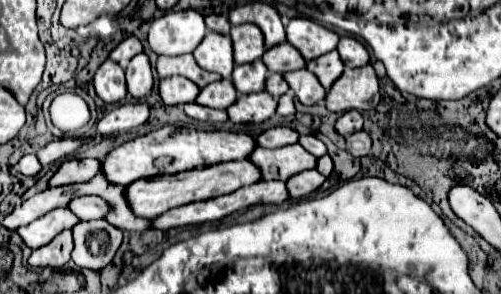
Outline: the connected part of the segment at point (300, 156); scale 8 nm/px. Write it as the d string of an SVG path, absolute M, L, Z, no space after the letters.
M298 143L288 145L288 147L280 147L280 149L256 147L248 159L260 167L262 177L266 181L270 181L270 179L288 181L296 173L314 169L316 161L318 161L316 157L310 157L310 153Z

